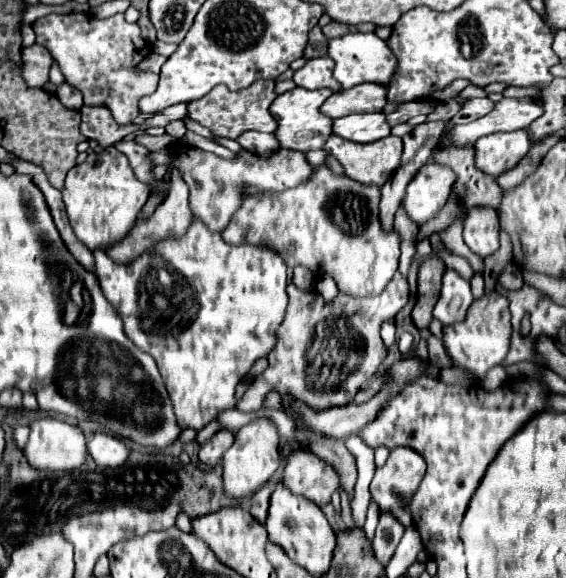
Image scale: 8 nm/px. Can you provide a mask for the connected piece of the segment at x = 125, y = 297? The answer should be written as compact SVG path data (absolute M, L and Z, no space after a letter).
M192 219L188 231L176 239L164 239L150 247L148 255L160 257L168 265L168 269L177 271L188 281L194 295L198 295L198 315L190 327L182 327L180 333L174 335L146 335L142 331L142 323L138 323L138 283L134 283L134 267L114 263L104 249L94 251L96 259L96 275L102 293L110 301L110 305L120 313L124 321L124 333L136 347L146 353L154 353L154 361L160 367L162 379L174 403L174 413L182 427L192 427L200 431L206 423L216 419L222 411L236 409L236 385L242 375L254 365L256 359L266 357L278 339L278 327L284 319L288 295L286 295L286 263L276 251L268 247L256 245L228 245L220 237L220 233L208 231L208 227L200 219Z

